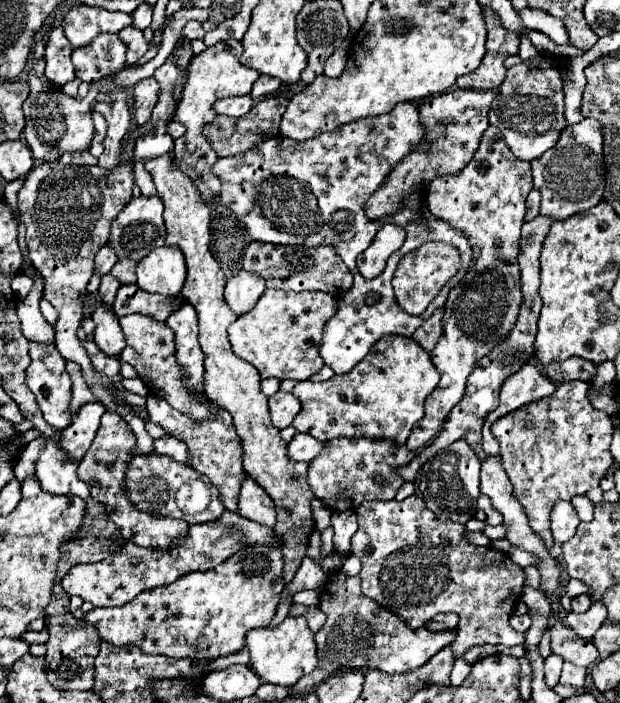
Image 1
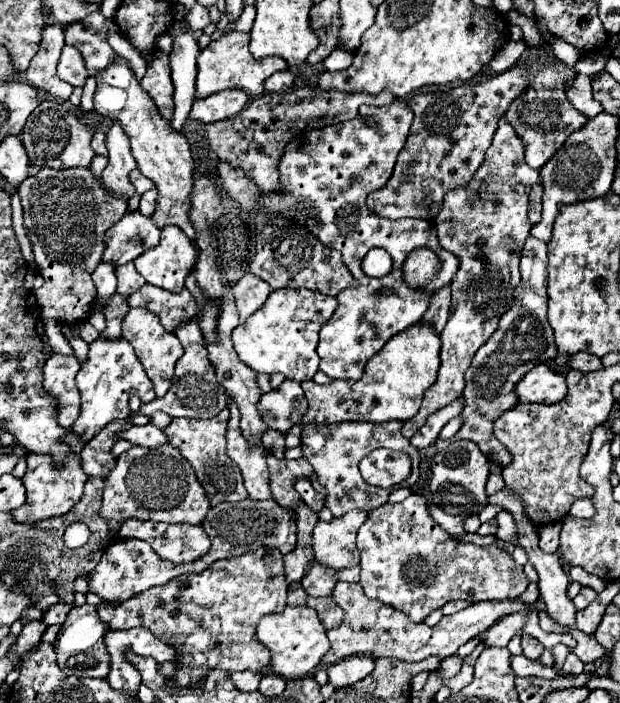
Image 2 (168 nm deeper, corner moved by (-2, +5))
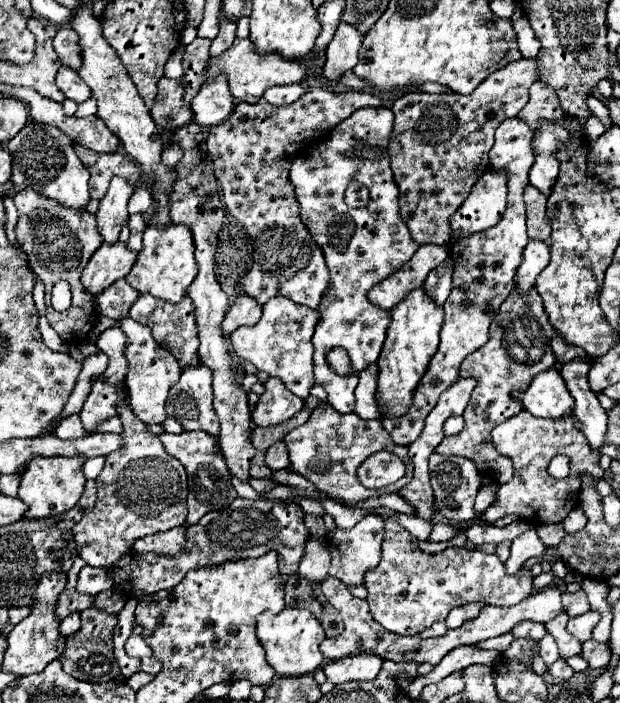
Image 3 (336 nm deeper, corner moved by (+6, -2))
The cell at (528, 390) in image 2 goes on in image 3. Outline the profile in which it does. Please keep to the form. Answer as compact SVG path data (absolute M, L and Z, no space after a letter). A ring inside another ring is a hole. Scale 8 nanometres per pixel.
M549 368L535 376L527 392L523 392L521 402L523 408L537 418L565 418L575 408L557 368Z

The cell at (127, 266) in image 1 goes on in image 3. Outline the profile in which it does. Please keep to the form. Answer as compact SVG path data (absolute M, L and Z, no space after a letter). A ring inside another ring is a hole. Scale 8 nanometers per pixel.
M117 280L111 288L107 288L107 292L103 292L95 298L95 306L101 316L123 318L123 316L127 316L129 308L137 300L137 296L139 294L125 280Z

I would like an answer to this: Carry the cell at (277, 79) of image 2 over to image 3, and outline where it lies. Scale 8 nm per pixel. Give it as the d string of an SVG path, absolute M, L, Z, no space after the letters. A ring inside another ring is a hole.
M289 84L289 86L275 86L275 88L269 88L263 98L265 98L269 104L285 106L285 104L297 102L303 94L305 94L305 88L303 88L301 84Z

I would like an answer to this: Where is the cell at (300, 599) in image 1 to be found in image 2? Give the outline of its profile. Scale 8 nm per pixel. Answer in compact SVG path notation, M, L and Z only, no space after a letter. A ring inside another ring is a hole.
M313 561L313 569L307 573L307 577L301 579L303 589L309 589L309 597L327 597L331 595L331 589L335 587L335 571L333 569L323 569L317 561Z

